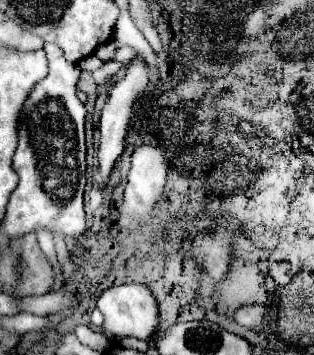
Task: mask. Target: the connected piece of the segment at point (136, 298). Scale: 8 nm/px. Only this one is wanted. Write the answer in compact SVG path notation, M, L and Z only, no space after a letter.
M124 284L112 286L102 293L97 301L97 308L104 316L103 328L114 336L134 336L134 338L150 338L156 330L158 306L154 296L144 284Z

